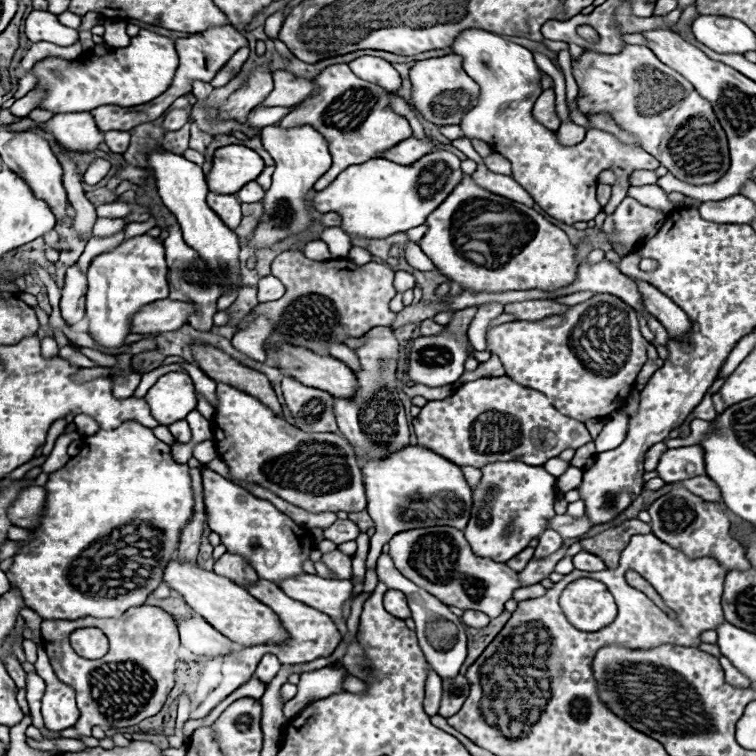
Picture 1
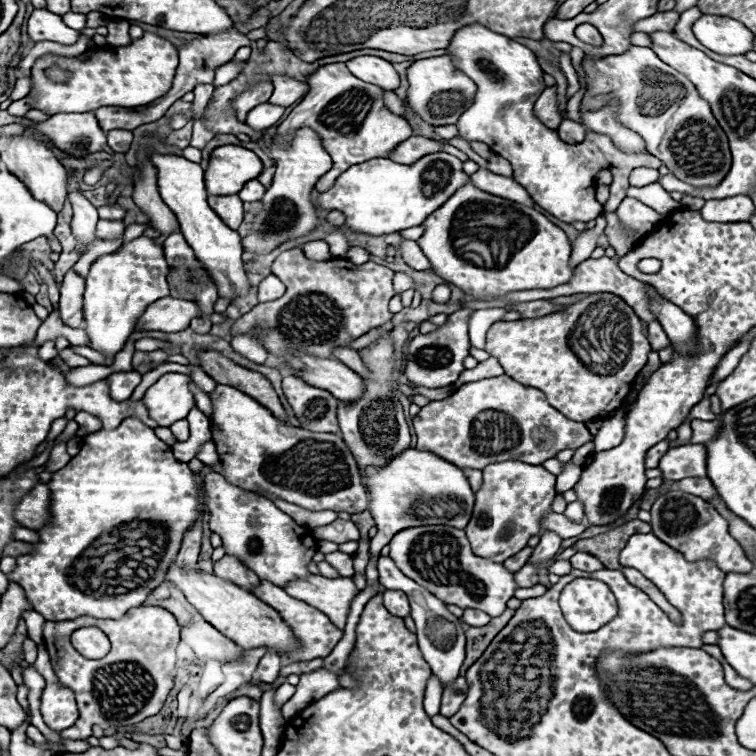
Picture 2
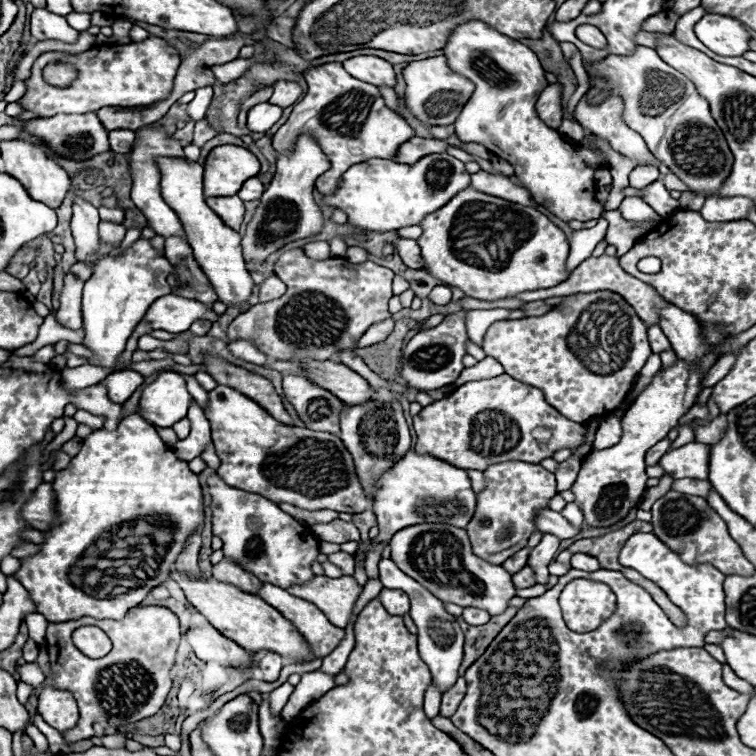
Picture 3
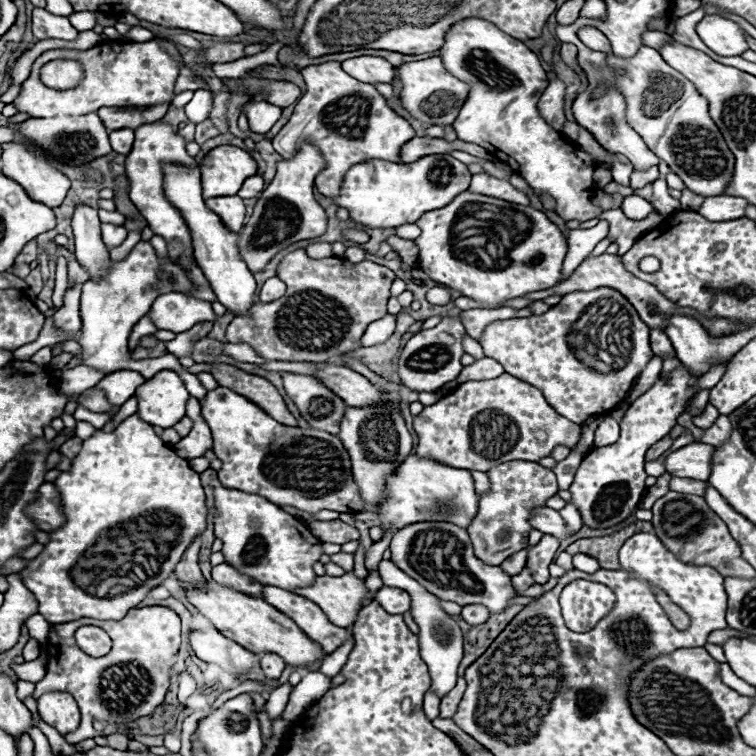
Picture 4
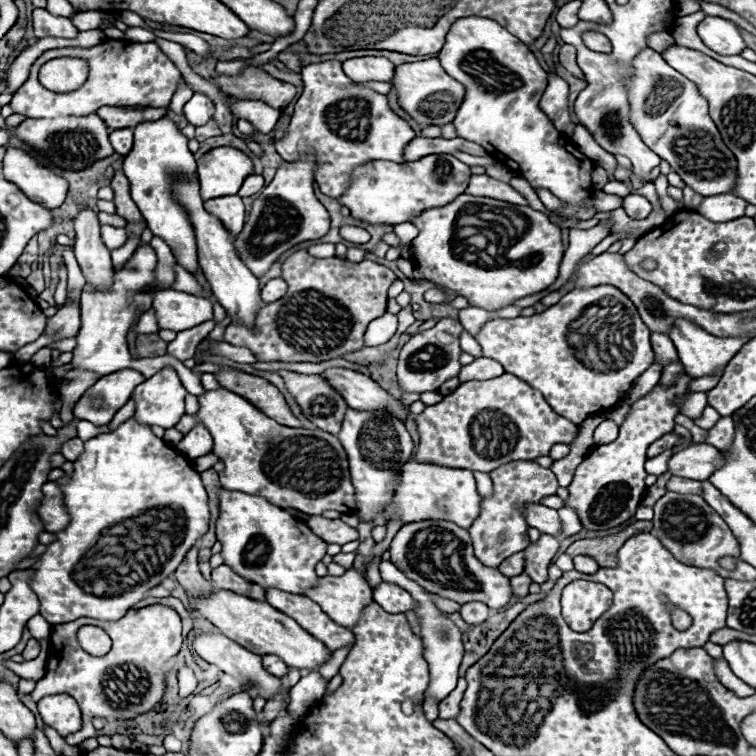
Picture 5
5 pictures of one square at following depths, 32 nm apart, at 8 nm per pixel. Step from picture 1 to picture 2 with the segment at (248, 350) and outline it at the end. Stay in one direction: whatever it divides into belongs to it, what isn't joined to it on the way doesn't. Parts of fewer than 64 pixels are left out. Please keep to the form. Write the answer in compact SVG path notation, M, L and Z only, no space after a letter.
M236 336L236 338L232 338L230 346L236 354L240 354L240 356L244 356L244 358L256 362L256 364L264 364L266 358L268 358L268 354L260 346L258 338L252 338L252 336Z

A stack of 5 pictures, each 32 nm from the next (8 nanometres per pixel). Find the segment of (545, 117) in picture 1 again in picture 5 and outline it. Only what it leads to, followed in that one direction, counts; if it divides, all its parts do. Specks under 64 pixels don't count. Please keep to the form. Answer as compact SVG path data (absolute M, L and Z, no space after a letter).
M548 74L548 88L540 100L540 108L560 132L576 126L568 108L568 82L556 74Z

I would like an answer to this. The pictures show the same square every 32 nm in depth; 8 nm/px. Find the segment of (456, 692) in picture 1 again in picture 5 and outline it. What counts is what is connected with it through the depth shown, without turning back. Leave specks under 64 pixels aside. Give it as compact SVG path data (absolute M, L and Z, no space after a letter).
M458 678L458 686L438 704L438 718L456 718L458 712L460 712L460 700L464 696L464 690L466 690L466 680L464 678Z

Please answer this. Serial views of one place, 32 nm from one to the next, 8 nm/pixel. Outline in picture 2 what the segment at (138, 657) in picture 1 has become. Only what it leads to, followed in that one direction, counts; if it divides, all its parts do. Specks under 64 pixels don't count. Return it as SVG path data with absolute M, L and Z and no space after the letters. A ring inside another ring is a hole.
M138 606L128 610L120 620L96 620L90 616L46 622L44 642L50 654L50 662L58 684L70 688L76 694L80 718L78 726L62 732L64 740L86 740L92 736L94 724L104 724L104 728L118 728L136 724L160 712L168 692L174 686L174 664L176 648L180 642L180 626L172 612L160 606ZM80 626L98 626L104 630L112 642L112 650L102 660L88 660L78 654L70 642L70 634ZM142 670L150 678L142 678Z

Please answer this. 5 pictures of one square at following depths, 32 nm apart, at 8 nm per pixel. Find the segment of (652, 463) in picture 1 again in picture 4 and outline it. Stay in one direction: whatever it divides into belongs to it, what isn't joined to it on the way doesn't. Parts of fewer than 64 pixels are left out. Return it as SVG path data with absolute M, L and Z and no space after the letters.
M664 436L660 442L656 442L656 444L648 450L646 460L656 460L662 452L666 452L666 450L672 446L672 442L674 442L674 438L672 438L672 436Z

